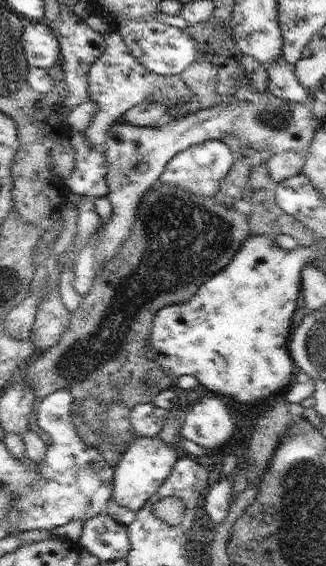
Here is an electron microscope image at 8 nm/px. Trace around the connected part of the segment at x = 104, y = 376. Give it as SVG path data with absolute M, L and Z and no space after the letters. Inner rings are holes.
M158 181L146 191L137 206L135 221L130 236L122 248L112 256L110 262L102 264L92 283L92 289L83 296L80 307L72 313L68 329L52 347L36 355L30 362L21 381L32 385L37 400L32 405L28 423L33 431L47 444L51 435L37 423L38 404L40 399L54 391L68 389L72 393L73 423L87 445L97 447L99 435L86 425L82 417L82 400L92 394L98 396L106 407L114 400L122 400L126 407L132 409L140 403L150 403L166 389L171 389L176 379L166 374L156 362L156 350L152 346L151 331L155 314L166 305L189 303L202 283L222 271L240 245L249 237L249 221L235 208L227 207L219 198L203 197L192 194L183 187L169 185Z

